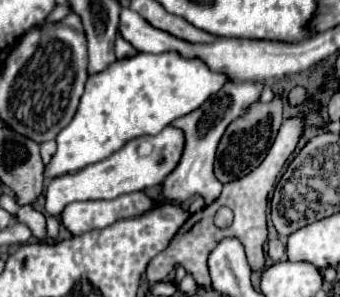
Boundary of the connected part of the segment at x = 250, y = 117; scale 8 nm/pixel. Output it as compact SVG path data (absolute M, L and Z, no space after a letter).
M274 95L274 99L270 103L262 103L262 101L252 103L242 117L238 117L236 121L232 121L228 125L228 129L224 131L224 135L220 139L218 153L216 153L216 167L214 167L214 173L222 183L244 177L254 167L260 165L260 161L266 157L266 153L272 147L272 141L276 139L276 133L282 125L282 109L284 109L284 99L280 95Z

